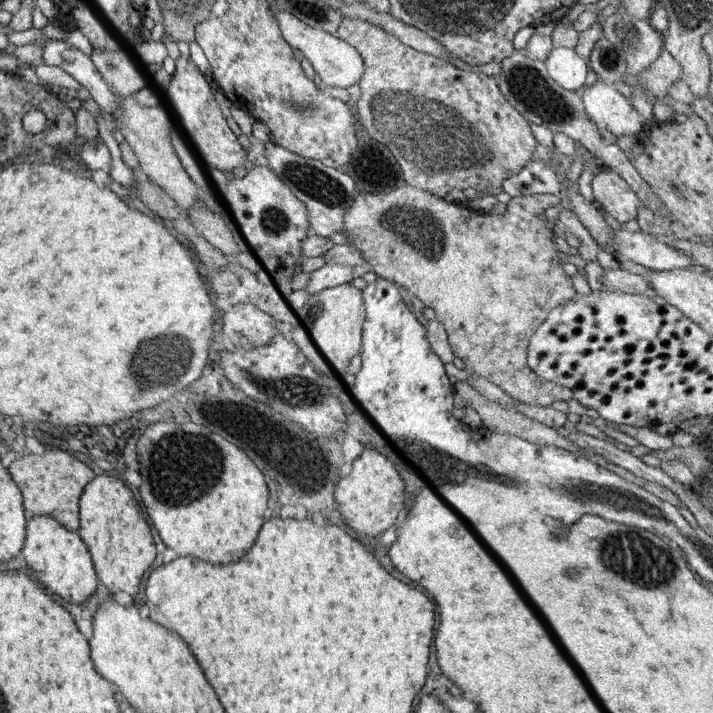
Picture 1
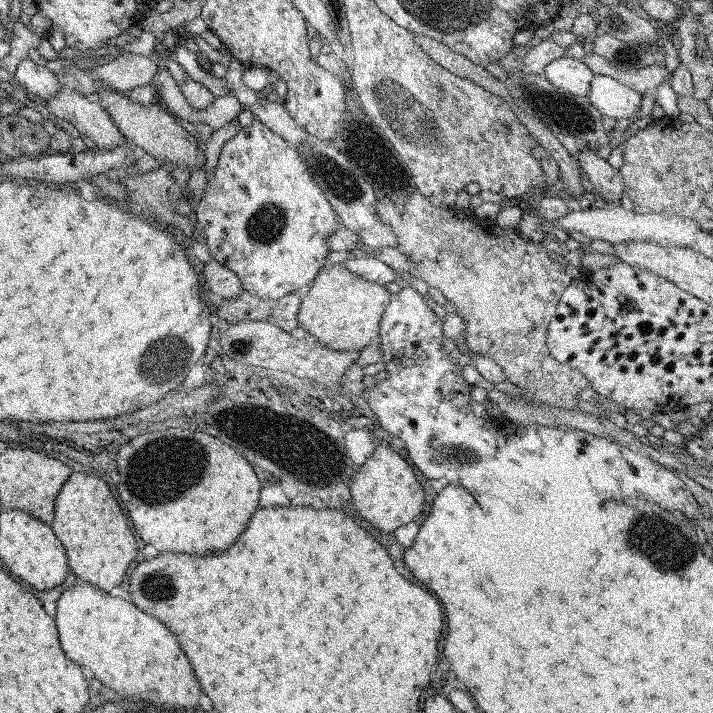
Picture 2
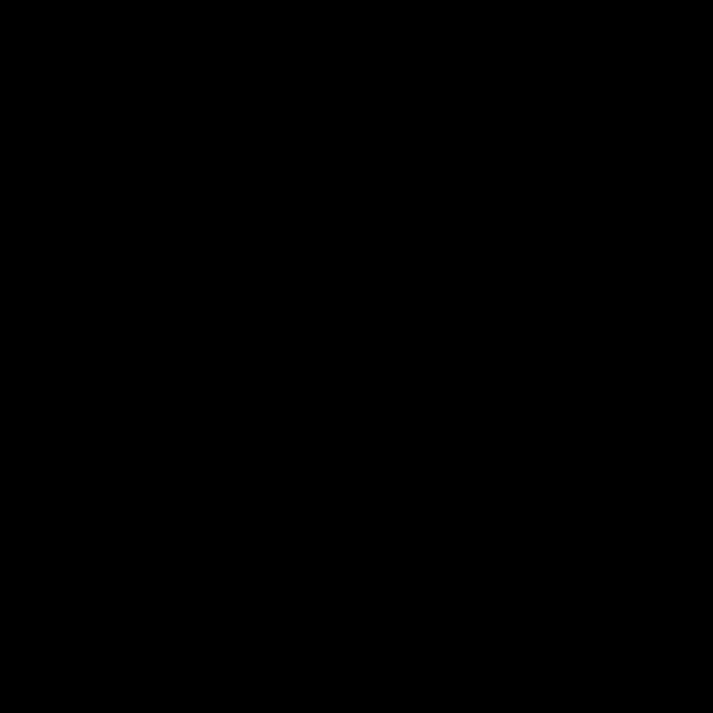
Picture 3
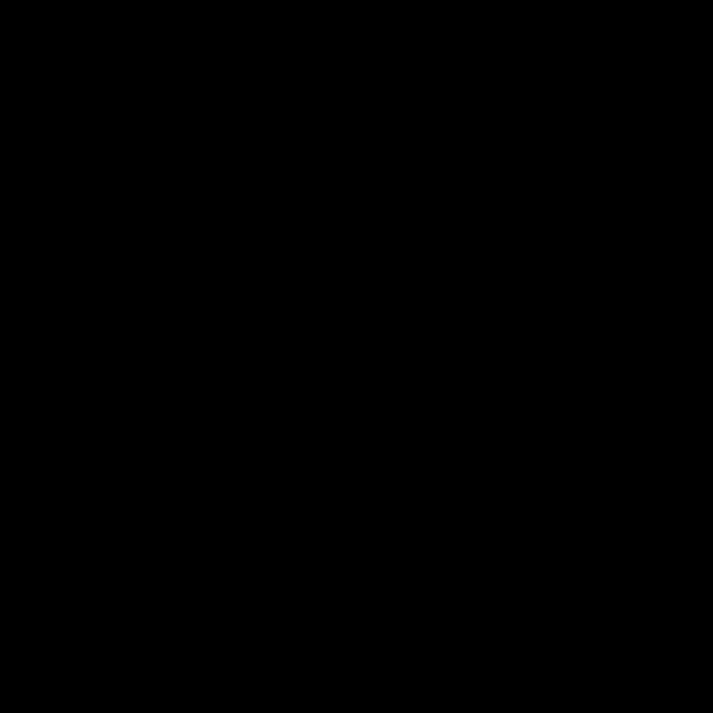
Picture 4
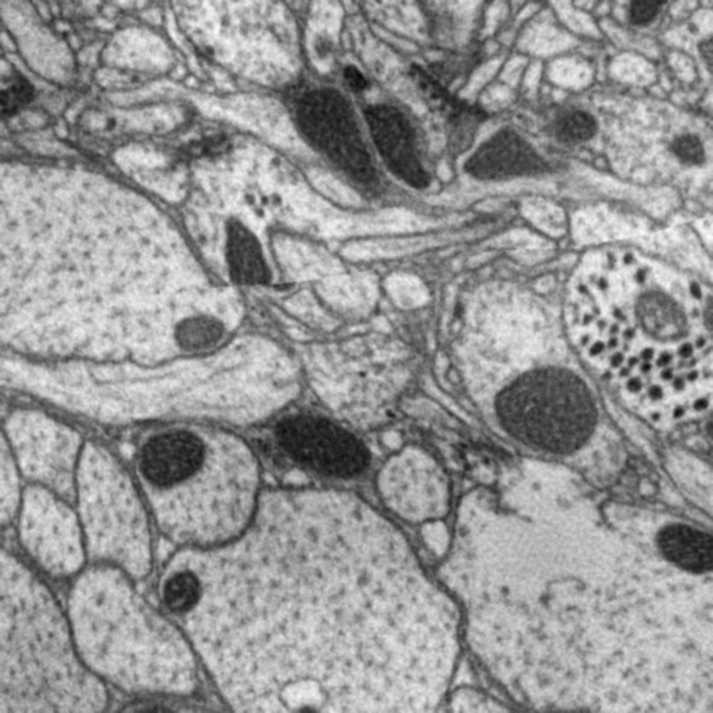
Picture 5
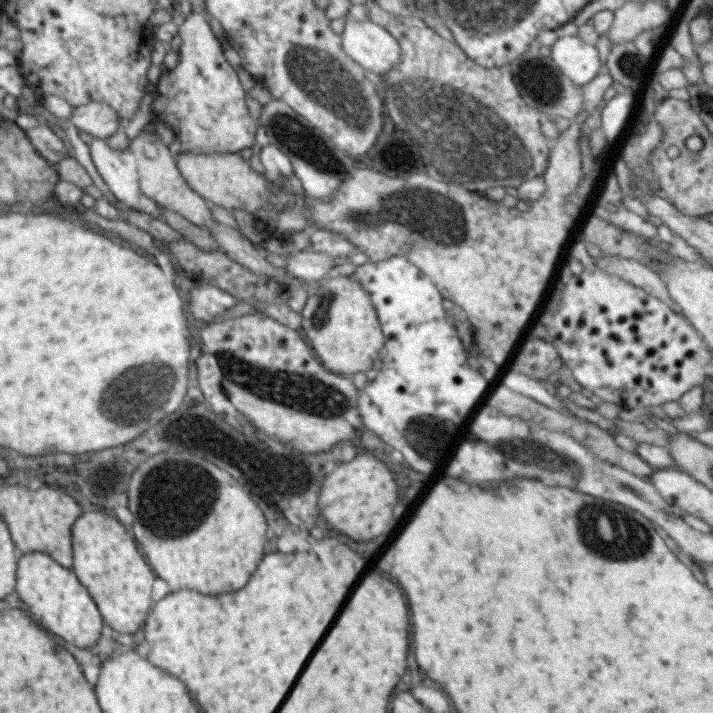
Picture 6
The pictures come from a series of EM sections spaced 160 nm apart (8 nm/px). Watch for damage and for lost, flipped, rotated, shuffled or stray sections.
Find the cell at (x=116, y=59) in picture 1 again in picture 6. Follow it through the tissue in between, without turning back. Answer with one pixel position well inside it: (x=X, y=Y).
(x=98, y=122)

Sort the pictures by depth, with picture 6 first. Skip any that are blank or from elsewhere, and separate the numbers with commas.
6, 1, 2, 5

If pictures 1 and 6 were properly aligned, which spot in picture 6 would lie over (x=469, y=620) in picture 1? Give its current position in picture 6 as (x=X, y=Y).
(x=443, y=607)

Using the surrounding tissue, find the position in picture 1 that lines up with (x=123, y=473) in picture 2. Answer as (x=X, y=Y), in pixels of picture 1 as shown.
(x=142, y=465)

